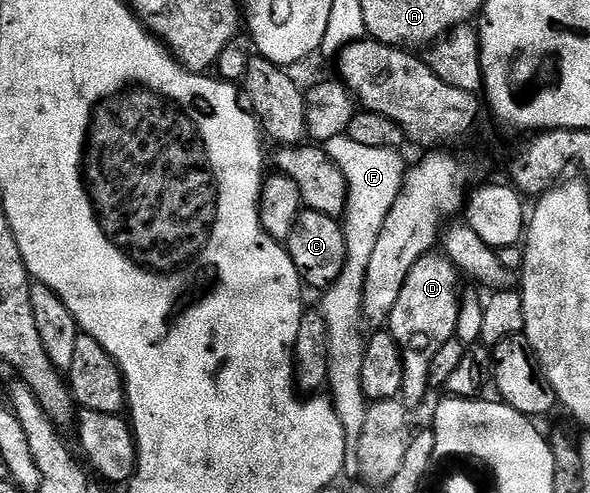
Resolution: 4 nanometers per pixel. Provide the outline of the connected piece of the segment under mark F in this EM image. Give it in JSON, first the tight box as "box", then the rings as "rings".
{"box":[321,135,408,466],"rings":[[[346,135],[334,137],[325,142],[328,155],[335,160],[341,175],[347,180],[347,212],[341,218],[347,262],[341,275],[331,284],[331,288],[322,294],[321,312],[329,327],[329,343],[331,344],[330,380],[351,381],[351,385],[343,385],[333,396],[333,404],[341,419],[341,427],[345,427],[347,440],[347,465],[357,466],[357,439],[361,439],[361,427],[365,427],[365,415],[369,404],[363,389],[357,384],[361,379],[361,363],[365,333],[359,330],[359,321],[363,317],[363,284],[369,271],[369,258],[373,255],[373,247],[377,244],[377,235],[381,235],[381,227],[385,227],[385,215],[389,215],[389,207],[403,192],[408,162],[403,162],[403,153],[398,149],[385,147],[361,147],[353,143]]]}

